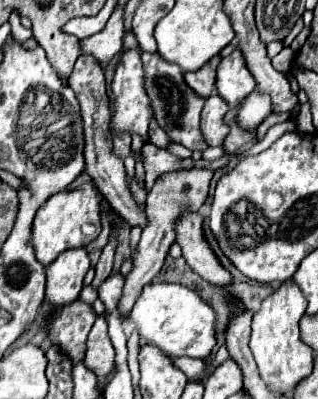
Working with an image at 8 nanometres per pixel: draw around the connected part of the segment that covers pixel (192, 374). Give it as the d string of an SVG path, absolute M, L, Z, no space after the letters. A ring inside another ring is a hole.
M175 358L173 366L177 366L181 372L185 372L185 376L189 380L199 380L203 376L203 370L205 370L205 362L193 360L193 358Z

